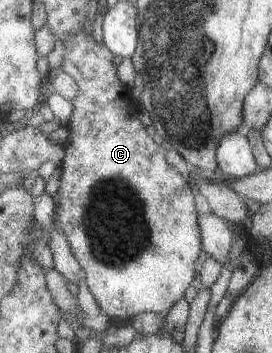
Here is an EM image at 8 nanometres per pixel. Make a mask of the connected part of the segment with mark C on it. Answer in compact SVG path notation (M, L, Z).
M80 30L66 40L68 53L63 65L63 70L70 73L77 81L80 87L79 95L74 101L75 111L71 118L71 139L65 144L68 149L66 165L63 168L61 177L61 186L58 195L61 203L59 205L59 221L64 227L65 233L69 236L73 251L80 259L84 267L85 277L93 293L97 296L105 314L109 314L114 322L128 323L133 321L138 315L145 312L157 312L168 316L171 310L181 302L189 287L193 285L197 277L197 267L199 267L199 257L203 255L203 233L201 233L201 222L199 218L199 209L197 209L197 199L191 187L191 179L183 177L179 171L167 159L168 147L160 143L158 136L153 136L147 129L148 125L143 123L140 118L142 106L137 105L135 91L133 86L127 85L120 76L120 67L115 65L115 53L105 44L99 43L95 37L87 36L85 31Z

